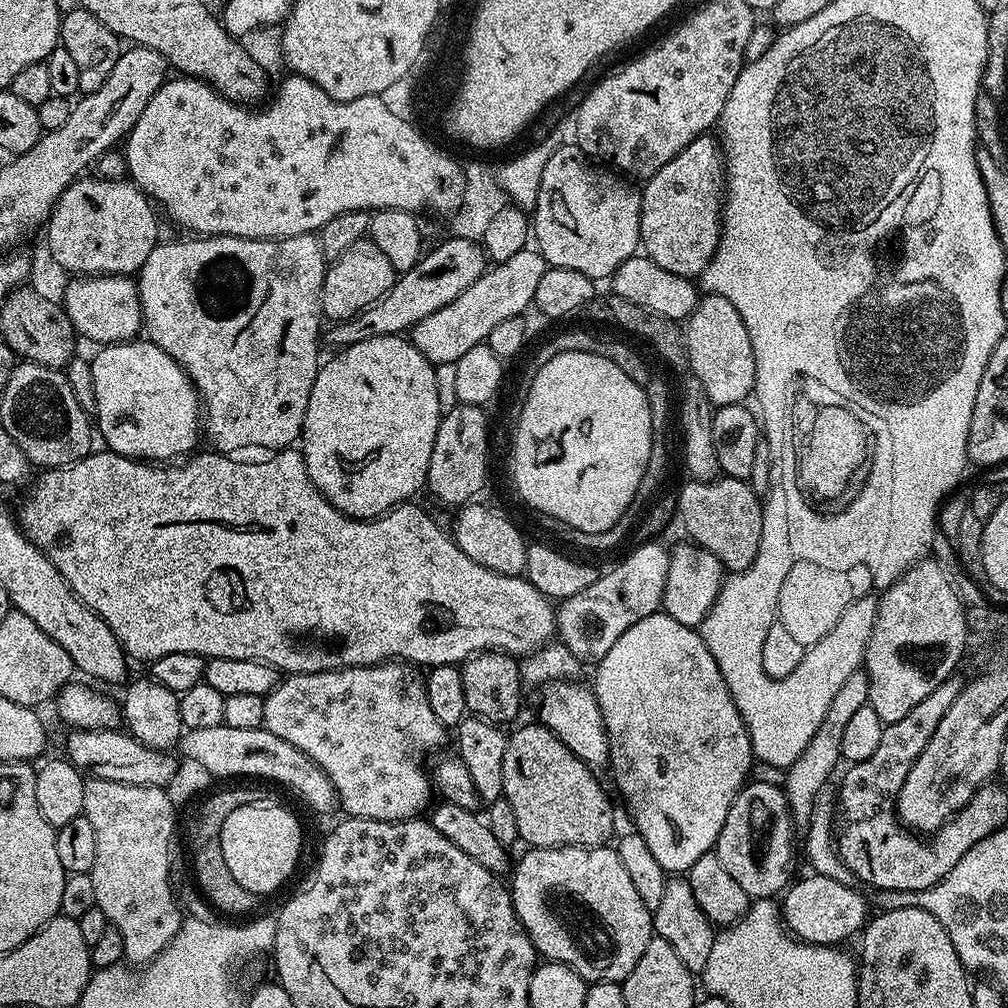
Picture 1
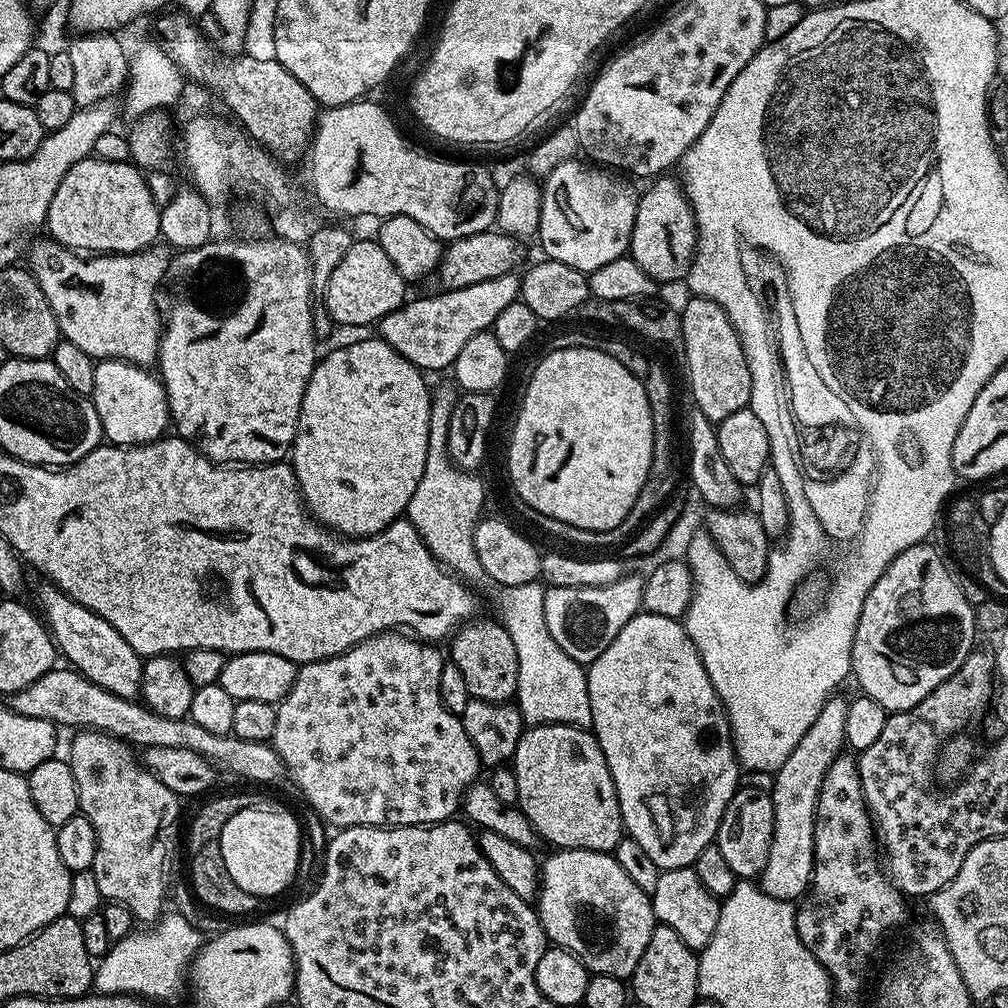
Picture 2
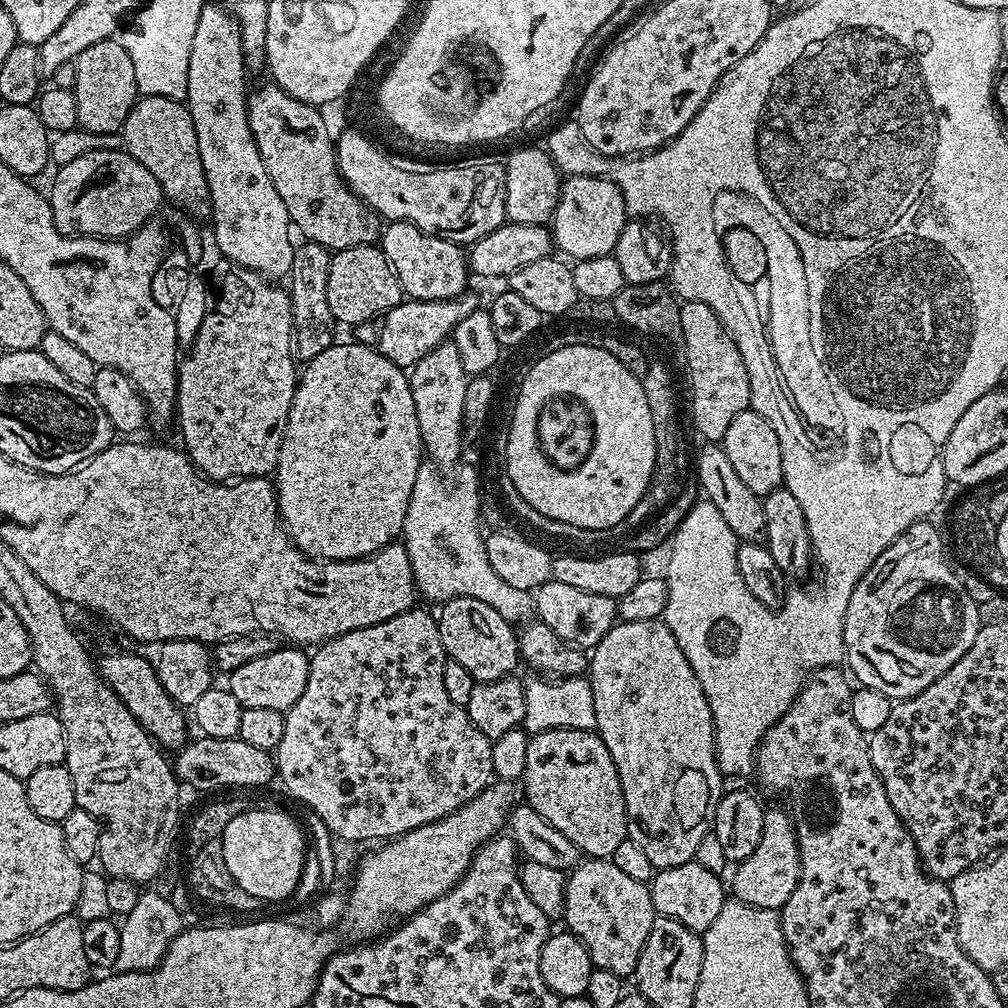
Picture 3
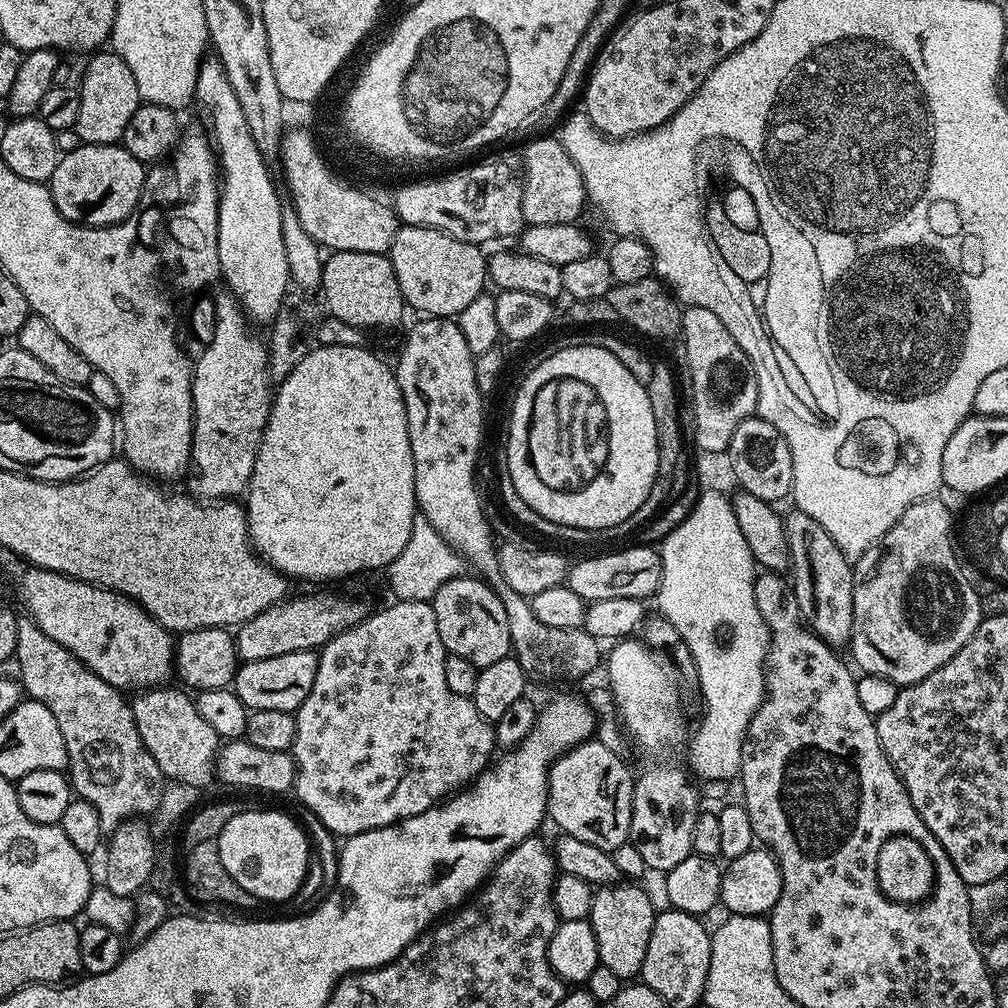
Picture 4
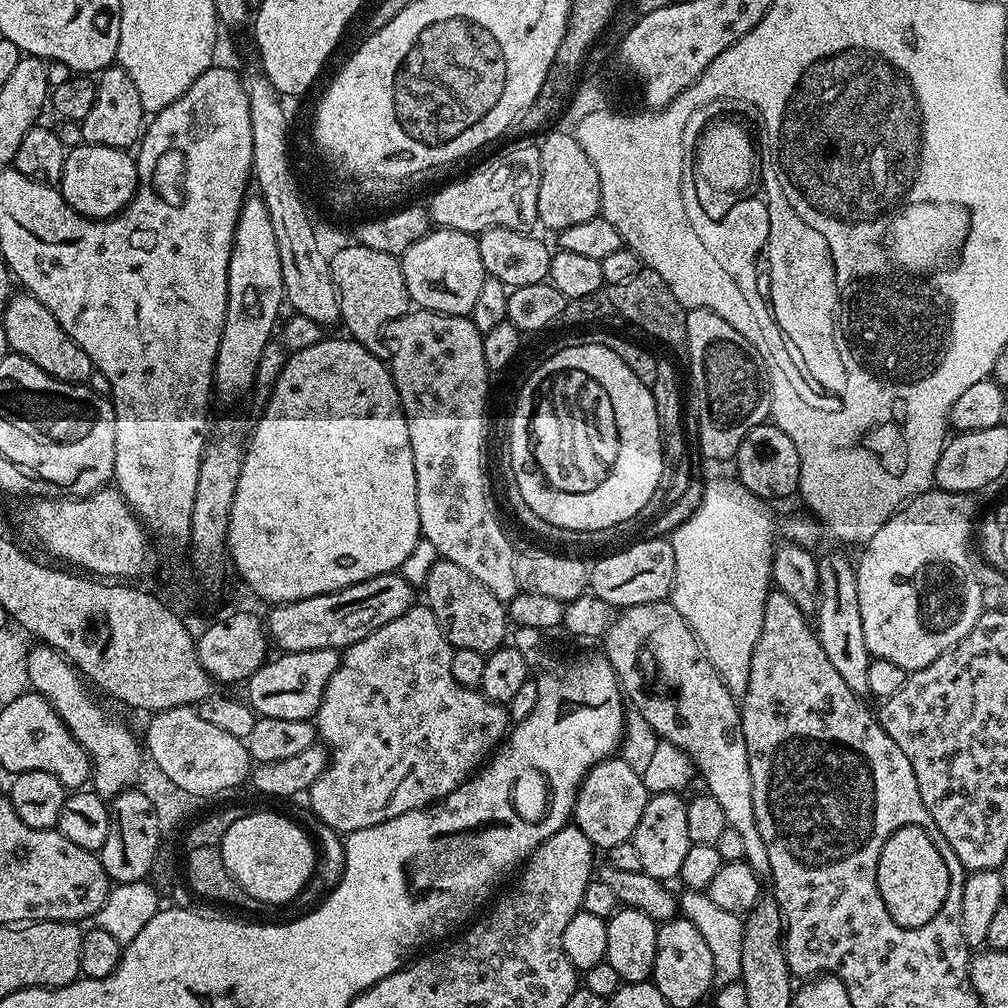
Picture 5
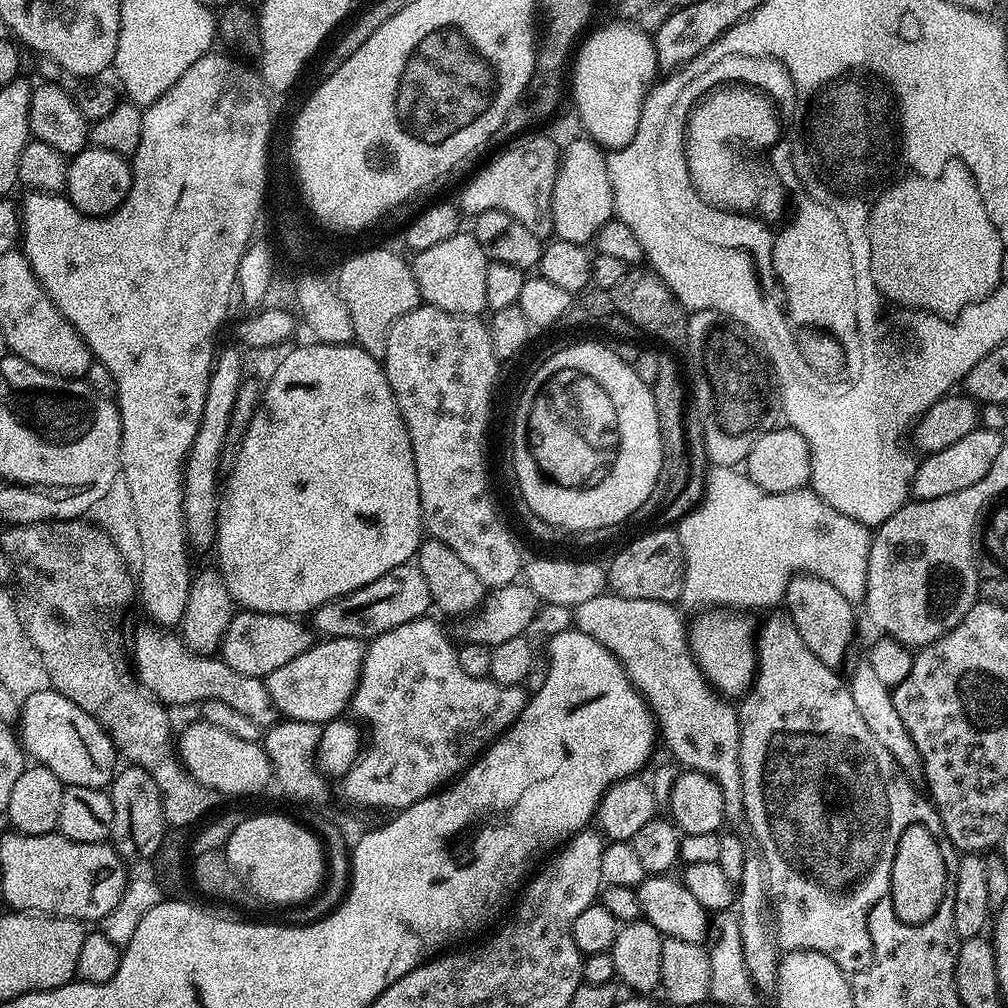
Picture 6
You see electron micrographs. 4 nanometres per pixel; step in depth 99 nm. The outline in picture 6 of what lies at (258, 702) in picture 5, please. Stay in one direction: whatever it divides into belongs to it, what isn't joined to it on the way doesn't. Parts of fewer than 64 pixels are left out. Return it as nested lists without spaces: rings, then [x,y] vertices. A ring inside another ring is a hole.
[[[334,636],[313,643],[306,654],[278,666],[266,677],[268,693],[281,717],[321,726],[345,715],[360,681],[365,641],[353,636]]]

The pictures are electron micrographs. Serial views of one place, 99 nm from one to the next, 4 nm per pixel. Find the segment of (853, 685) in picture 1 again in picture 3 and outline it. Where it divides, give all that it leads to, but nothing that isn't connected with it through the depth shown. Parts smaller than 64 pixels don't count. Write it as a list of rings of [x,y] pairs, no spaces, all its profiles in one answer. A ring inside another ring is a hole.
[[[769,807],[765,811],[762,839],[757,849],[749,858],[735,865],[732,884],[730,880],[733,897],[746,902],[747,905],[758,906],[759,909],[779,911],[786,899],[793,894],[800,877],[800,855],[798,854],[795,825],[791,815],[785,809],[782,810]]]

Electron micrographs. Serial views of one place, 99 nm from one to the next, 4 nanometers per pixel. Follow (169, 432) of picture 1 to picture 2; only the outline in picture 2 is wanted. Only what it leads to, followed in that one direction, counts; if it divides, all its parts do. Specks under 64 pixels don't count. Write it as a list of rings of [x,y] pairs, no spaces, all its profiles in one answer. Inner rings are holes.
[[[101,360],[94,370],[91,402],[98,410],[103,439],[112,446],[152,444],[169,431],[168,395],[159,375],[129,360]]]

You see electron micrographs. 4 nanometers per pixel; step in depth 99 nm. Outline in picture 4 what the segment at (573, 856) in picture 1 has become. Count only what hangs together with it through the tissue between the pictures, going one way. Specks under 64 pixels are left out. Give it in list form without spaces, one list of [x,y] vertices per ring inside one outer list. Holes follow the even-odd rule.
[[[617,882],[597,887],[592,894],[587,919],[594,930],[594,938],[598,938],[600,963],[606,966],[606,970],[618,974],[622,982],[632,982],[639,977],[658,911],[657,905],[652,905],[651,898],[640,886],[636,882]]]

